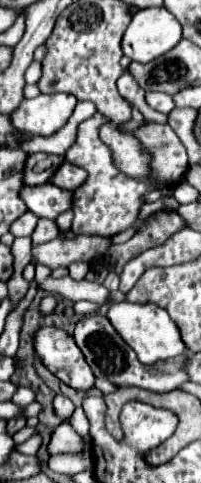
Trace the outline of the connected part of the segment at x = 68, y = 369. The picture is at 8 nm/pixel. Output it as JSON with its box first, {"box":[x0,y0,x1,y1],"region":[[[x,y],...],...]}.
{"box":[33,327,95,391],"region":[[[39,327],[33,335],[33,347],[43,365],[63,383],[83,391],[93,387],[95,375],[67,331],[59,327]]]}

